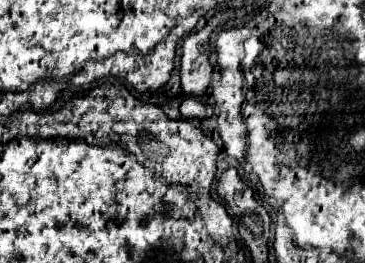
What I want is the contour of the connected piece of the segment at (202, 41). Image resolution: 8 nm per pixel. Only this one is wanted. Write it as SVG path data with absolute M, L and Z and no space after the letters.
M208 24L204 30L190 34L182 44L182 58L180 58L180 78L182 90L186 94L202 96L212 80L212 66L208 62L208 40L216 26Z

